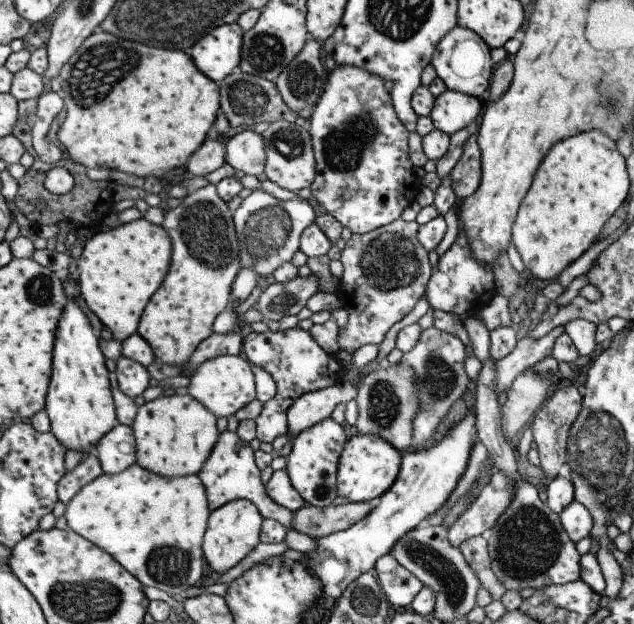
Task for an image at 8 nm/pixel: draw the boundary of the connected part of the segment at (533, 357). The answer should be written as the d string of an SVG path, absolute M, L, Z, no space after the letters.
M557 325L540 339L531 339L525 335L518 338L514 349L505 358L495 363L495 390L498 393L508 390L511 381L521 371L533 364L536 365L544 357L550 356L553 344L562 333L564 333L564 326Z

